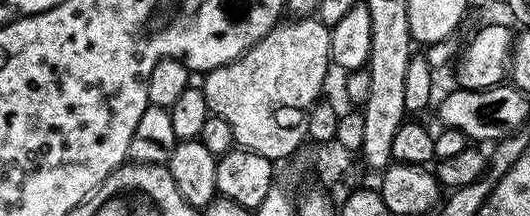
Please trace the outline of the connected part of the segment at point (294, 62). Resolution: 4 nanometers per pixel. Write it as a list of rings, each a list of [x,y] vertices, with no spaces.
[[[299,16],[294,20],[295,22],[287,22],[288,20],[280,21],[279,25],[274,28],[261,39],[259,43],[253,48],[249,48],[237,60],[233,60],[229,64],[225,64],[216,70],[206,71],[204,82],[201,82],[201,89],[205,100],[207,101],[208,111],[214,117],[225,120],[225,124],[229,124],[229,128],[233,128],[233,136],[236,143],[244,150],[252,150],[261,156],[272,160],[278,158],[290,159],[295,153],[294,150],[298,148],[302,142],[307,138],[307,113],[310,112],[315,105],[320,101],[319,93],[323,90],[323,85],[327,82],[327,69],[332,69],[333,63],[331,61],[331,31],[325,23],[319,21],[315,16]]]

